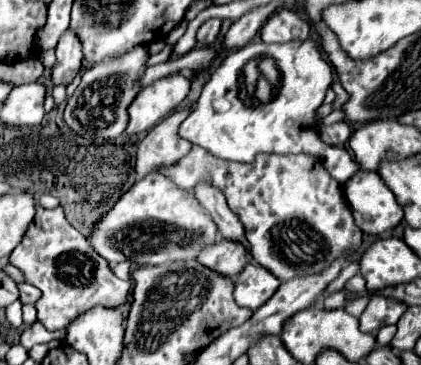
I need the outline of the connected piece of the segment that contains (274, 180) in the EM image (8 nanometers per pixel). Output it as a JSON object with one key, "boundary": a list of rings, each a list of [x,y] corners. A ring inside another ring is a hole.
{"boundary":[[[194,145],[186,157],[182,157],[172,167],[162,168],[160,173],[184,189],[194,189],[194,183],[210,179],[210,183],[214,183],[214,187],[218,187],[226,195],[230,209],[246,227],[250,251],[254,253],[252,257],[262,267],[270,269],[280,281],[288,281],[296,275],[320,273],[344,251],[358,249],[358,245],[362,243],[362,231],[352,219],[352,211],[348,209],[340,183],[336,179],[330,179],[330,173],[314,155],[256,155],[254,163],[230,163]]]}

